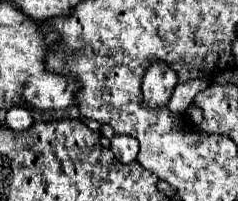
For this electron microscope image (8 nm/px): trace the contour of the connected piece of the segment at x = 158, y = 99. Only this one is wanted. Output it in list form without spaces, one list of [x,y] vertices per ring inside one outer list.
[[[156,61],[148,67],[142,79],[142,101],[144,107],[166,107],[172,91],[178,83],[176,73],[162,61]]]

